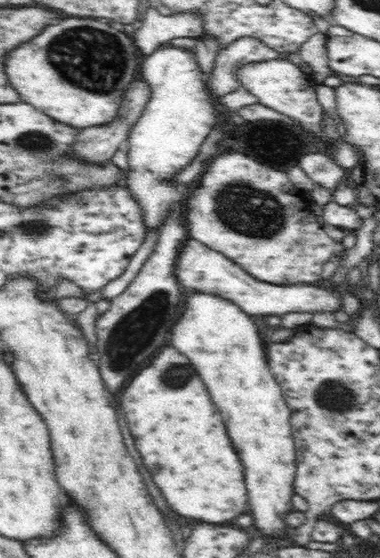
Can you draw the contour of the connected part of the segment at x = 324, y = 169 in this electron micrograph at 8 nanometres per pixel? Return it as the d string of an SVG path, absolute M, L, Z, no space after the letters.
M307 153L299 158L299 166L315 183L330 188L334 193L339 181L347 175L347 170L336 165L333 158L322 153Z

